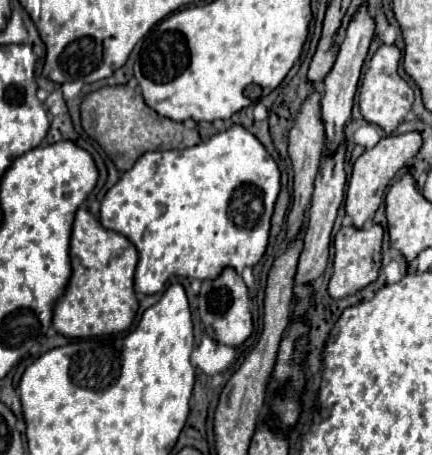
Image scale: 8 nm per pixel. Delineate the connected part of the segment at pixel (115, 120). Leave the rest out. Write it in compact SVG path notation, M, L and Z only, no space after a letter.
M105 86L91 92L81 104L81 124L85 132L97 140L121 174L131 170L145 152L173 150L173 146L195 146L201 142L197 130L189 130L179 122L159 116L155 110L147 108L145 100L129 86Z

